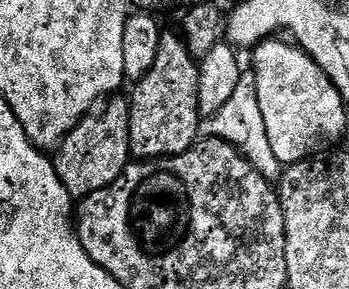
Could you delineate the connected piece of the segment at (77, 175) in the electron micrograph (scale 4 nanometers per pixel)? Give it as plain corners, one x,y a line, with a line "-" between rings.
117,93
93,105
83,121
55,148
56,172
73,200
79,201
98,189
106,189
130,162
130,103
122,96

